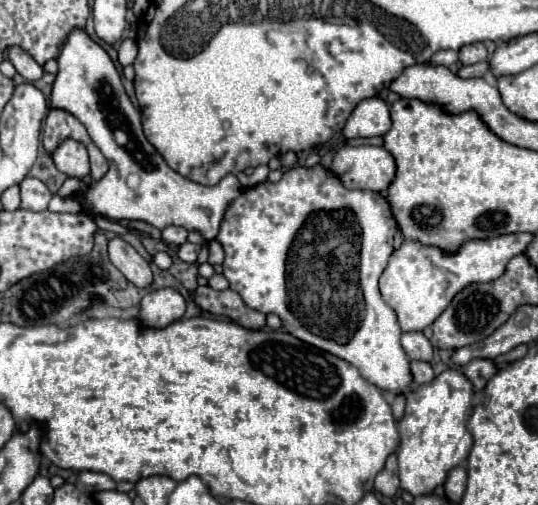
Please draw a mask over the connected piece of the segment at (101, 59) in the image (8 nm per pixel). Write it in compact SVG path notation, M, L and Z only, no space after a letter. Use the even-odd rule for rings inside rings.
M73 28L57 56L57 78L53 82L51 106L73 114L89 132L95 146L109 160L109 172L93 182L85 192L85 208L111 220L143 220L159 230L175 224L185 230L197 230L207 242L217 238L229 202L241 194L235 174L227 174L215 186L201 186L171 170L163 156L147 142L141 128L141 114L131 104L121 84L121 76L109 54L89 38L83 28ZM127 176L141 176L137 188L129 188Z

